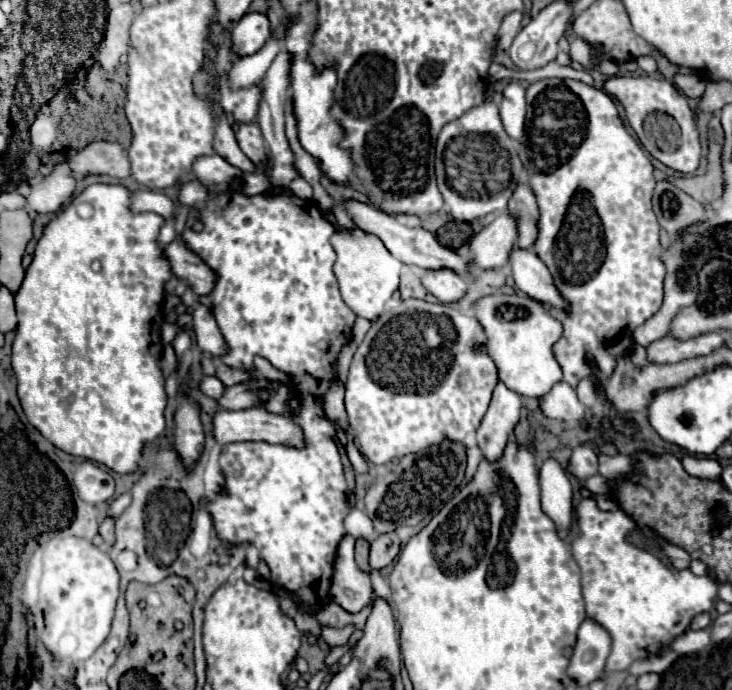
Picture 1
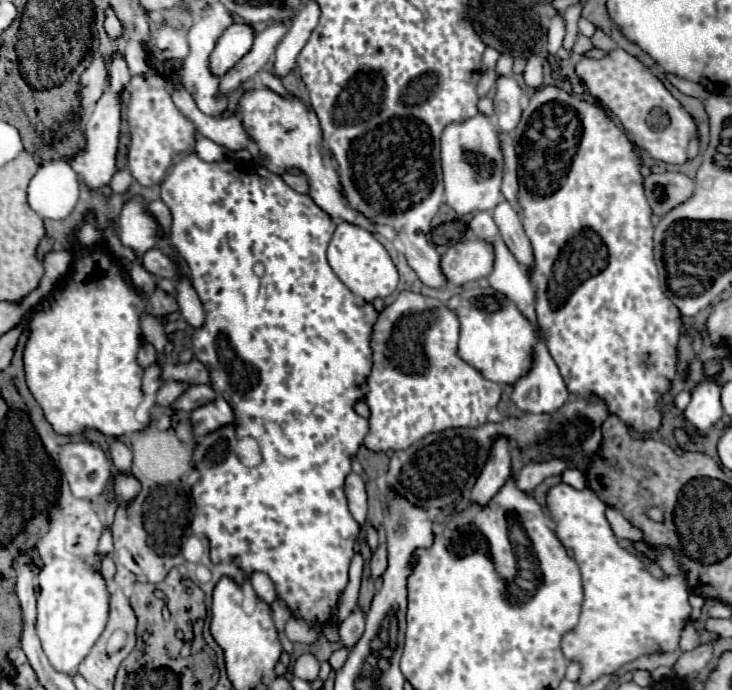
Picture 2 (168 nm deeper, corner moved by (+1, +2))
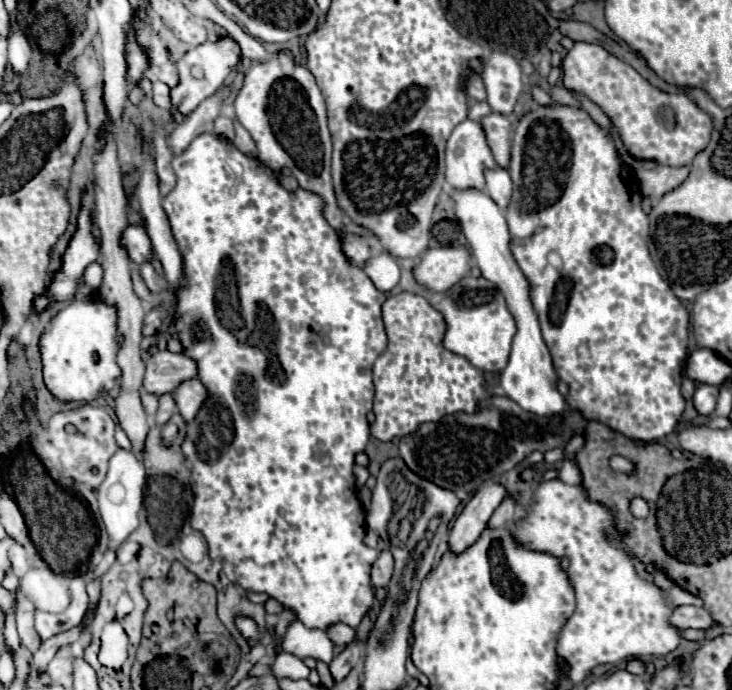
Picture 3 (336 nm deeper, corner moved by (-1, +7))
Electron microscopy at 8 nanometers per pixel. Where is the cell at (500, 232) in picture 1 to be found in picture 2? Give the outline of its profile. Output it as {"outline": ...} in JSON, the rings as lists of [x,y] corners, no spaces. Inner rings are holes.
{"outline":[[[479,240],[453,244],[441,256],[441,272],[447,282],[455,286],[487,278],[487,274],[491,274],[491,246]]]}

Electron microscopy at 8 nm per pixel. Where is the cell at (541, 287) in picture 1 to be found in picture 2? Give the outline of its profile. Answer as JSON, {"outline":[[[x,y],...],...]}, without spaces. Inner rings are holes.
{"outline":[[[501,200],[493,210],[493,218],[515,258],[519,258],[521,264],[531,268],[531,244],[527,242],[519,212],[507,200]]]}

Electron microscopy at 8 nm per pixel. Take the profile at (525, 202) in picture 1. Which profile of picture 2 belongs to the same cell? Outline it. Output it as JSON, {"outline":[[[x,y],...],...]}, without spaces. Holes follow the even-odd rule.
{"outline":[[[499,132],[499,140],[501,140],[501,152],[503,152],[503,184],[501,184],[501,192],[503,196],[515,204],[517,198],[517,190],[519,190],[519,180],[517,180],[517,154],[513,150],[513,140],[507,132]]]}

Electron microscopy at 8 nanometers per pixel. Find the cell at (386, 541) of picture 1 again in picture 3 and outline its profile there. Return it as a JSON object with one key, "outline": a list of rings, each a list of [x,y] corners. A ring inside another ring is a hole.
{"outline":[[[381,551],[377,561],[373,563],[373,569],[371,569],[371,581],[375,587],[385,587],[391,579],[391,573],[393,573],[393,555],[389,551]]]}

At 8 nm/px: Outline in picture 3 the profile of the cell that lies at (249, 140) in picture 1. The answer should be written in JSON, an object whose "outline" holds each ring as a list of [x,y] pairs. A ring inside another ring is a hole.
{"outline":[[[169,65],[169,67],[161,69],[157,75],[159,75],[159,79],[161,79],[163,83],[167,83],[169,87],[177,87],[177,81],[179,81],[179,73],[177,73],[175,65]]]}

